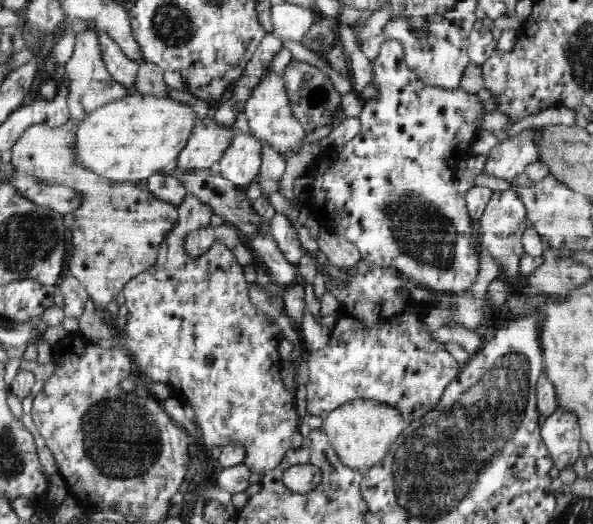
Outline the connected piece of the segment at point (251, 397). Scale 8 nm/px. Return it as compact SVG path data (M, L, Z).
M187 191L182 198L182 201L178 204L178 221L167 234L155 265L150 266L150 270L139 274L138 278L131 280L123 290L123 296L126 299L126 306L131 317L129 320L125 320L123 327L124 342L123 348L131 356L131 360L134 362L137 372L141 374L146 380L165 383L172 390L172 397L181 401L182 404L188 405L193 408L195 414L195 424L199 426L199 430L202 432L200 439L201 444L207 447L213 447L215 445L227 446L231 443L236 443L243 447L245 451L244 465L249 468L250 472L265 474L270 470L276 469L287 452L293 450L291 448L291 438L293 434L297 432L299 428L301 418L297 414L296 408L296 394L295 390L289 390L285 388L285 382L281 379L281 359L279 358L278 346L279 341L284 338L282 331L276 328L276 324L272 318L269 318L263 311L254 307L249 299L249 287L245 281L243 266L239 265L236 261L236 256L233 255L231 246L227 246L227 242L223 241L223 238L215 238L211 243L210 249L206 254L199 254L198 257L193 257L191 254L187 254L183 249L184 236L187 231L201 228L210 224L210 216L213 214L213 209L209 207L209 203L203 203L195 193Z

